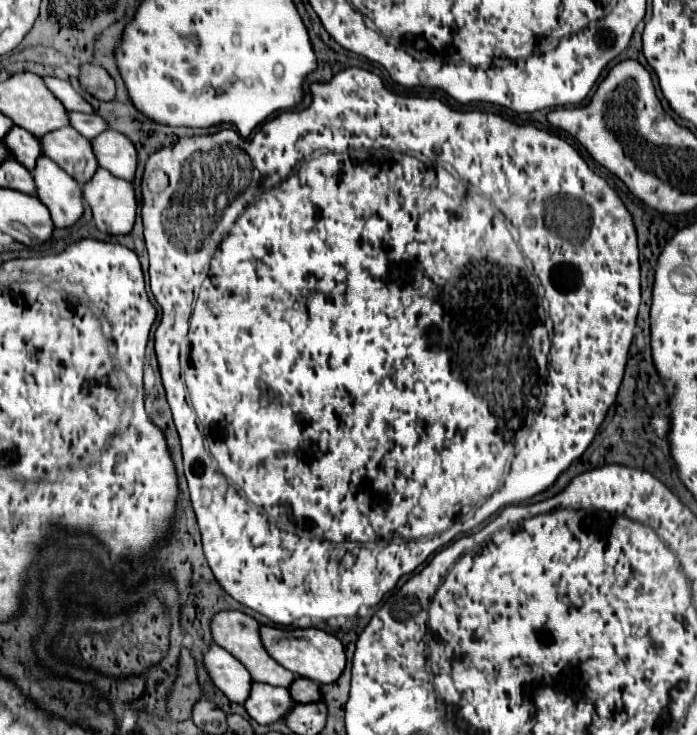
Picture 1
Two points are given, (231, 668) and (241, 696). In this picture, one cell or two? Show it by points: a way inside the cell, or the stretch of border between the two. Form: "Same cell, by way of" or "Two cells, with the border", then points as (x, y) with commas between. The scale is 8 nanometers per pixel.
Same cell, by way of (236, 682)

